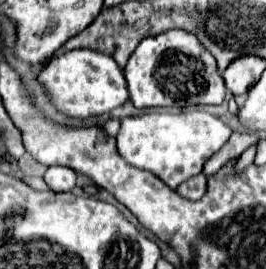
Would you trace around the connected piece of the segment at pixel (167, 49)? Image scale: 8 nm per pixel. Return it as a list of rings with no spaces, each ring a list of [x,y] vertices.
[[[169,30],[141,40],[125,66],[125,80],[135,108],[151,106],[195,106],[195,104],[221,104],[227,88],[217,70],[211,52],[189,32]]]

